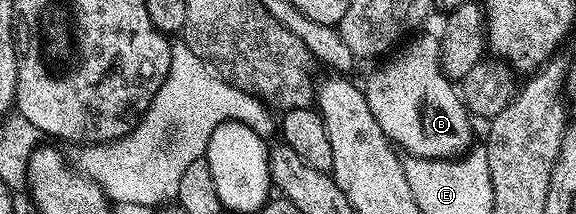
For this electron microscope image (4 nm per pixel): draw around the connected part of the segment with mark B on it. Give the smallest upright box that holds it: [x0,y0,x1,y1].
[363,54,471,158]

